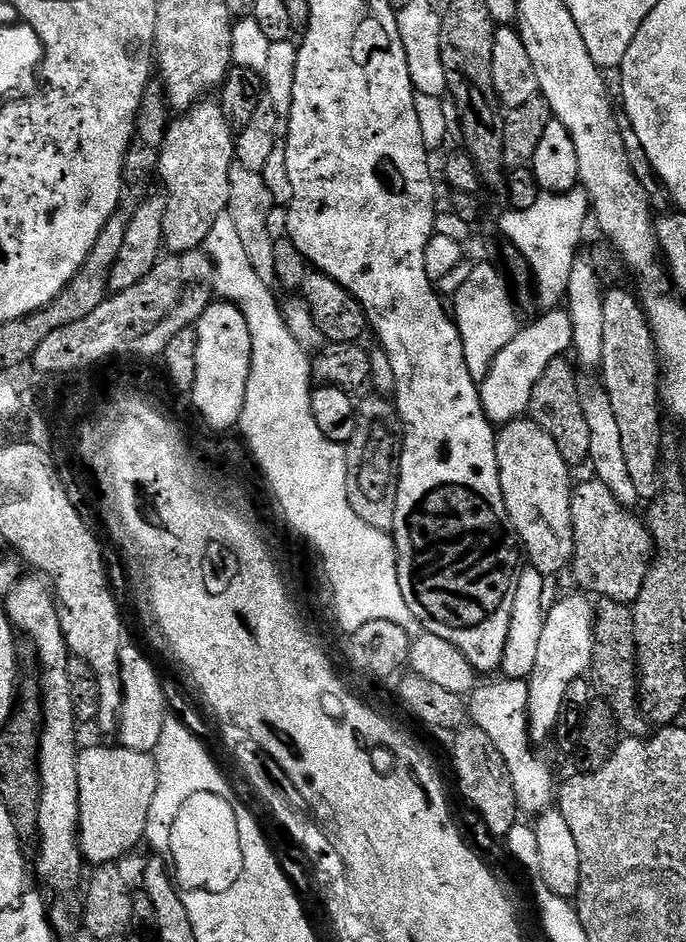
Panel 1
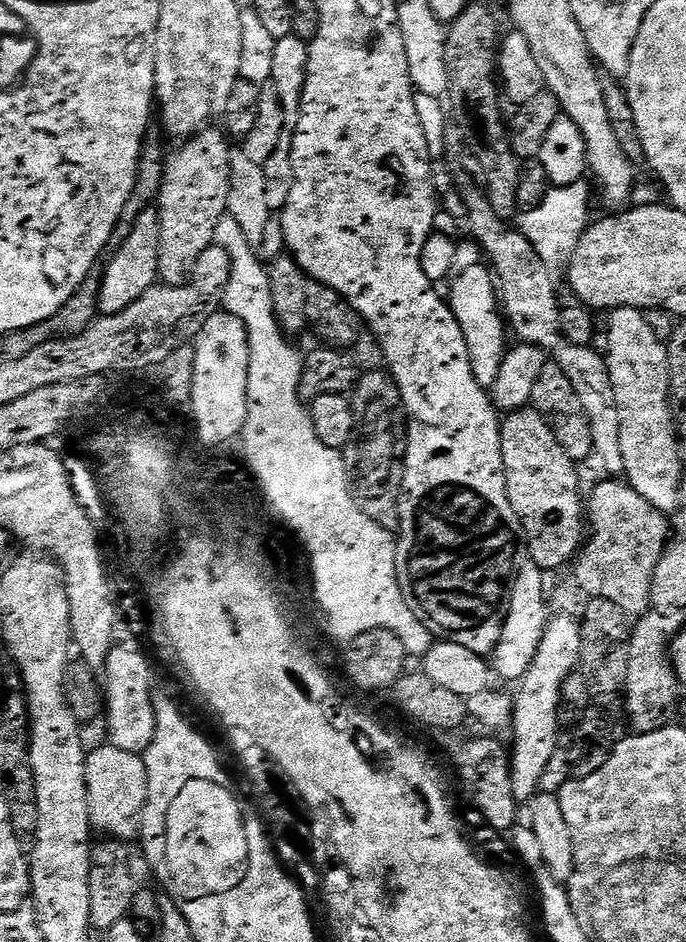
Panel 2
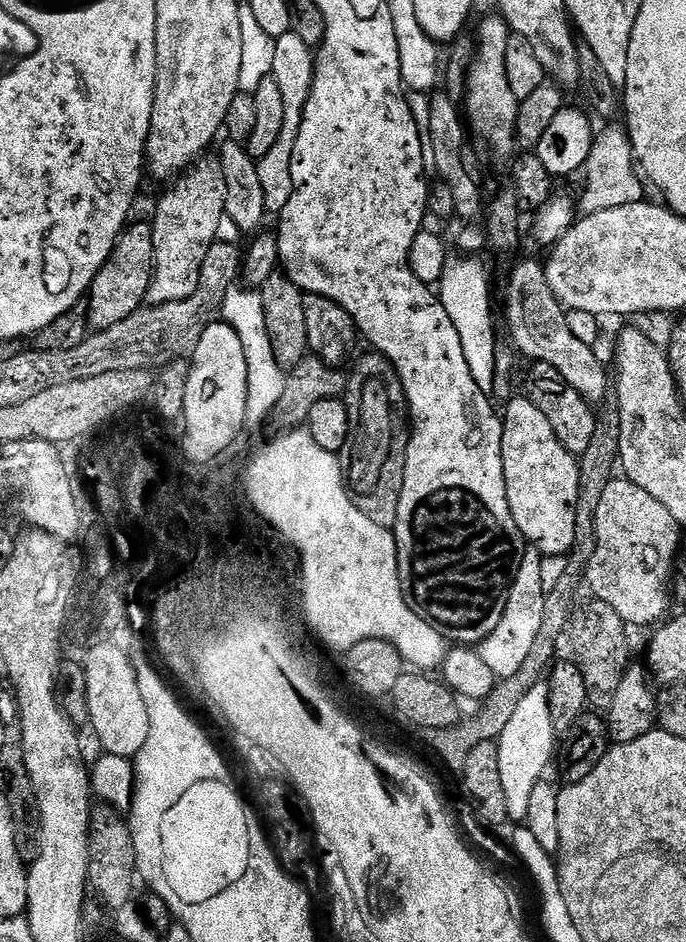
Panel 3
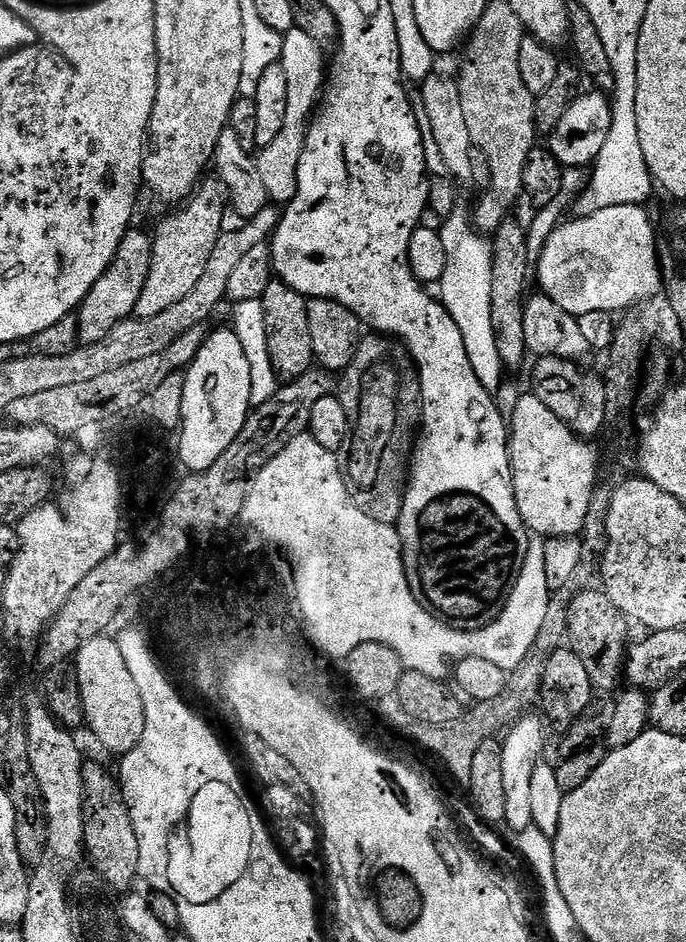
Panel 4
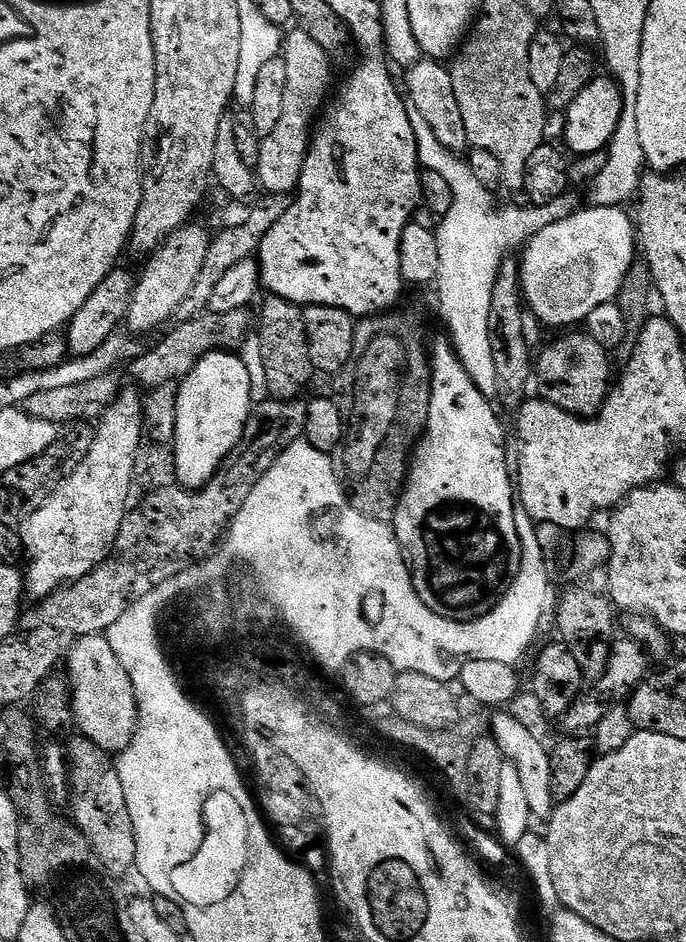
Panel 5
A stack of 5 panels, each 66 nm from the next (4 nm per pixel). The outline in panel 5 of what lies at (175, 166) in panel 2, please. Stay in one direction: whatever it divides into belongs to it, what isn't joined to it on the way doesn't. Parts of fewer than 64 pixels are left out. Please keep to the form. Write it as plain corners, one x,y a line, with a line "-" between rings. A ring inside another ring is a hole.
186,223
176,232
170,233
163,244
147,257
148,265
145,266
144,273
139,273
128,307
126,328
129,333
159,333
169,323
167,320
179,313
182,302
186,302
190,290
194,290
198,274
202,274
202,266
206,266
206,250
210,250
212,241
210,232
196,223

